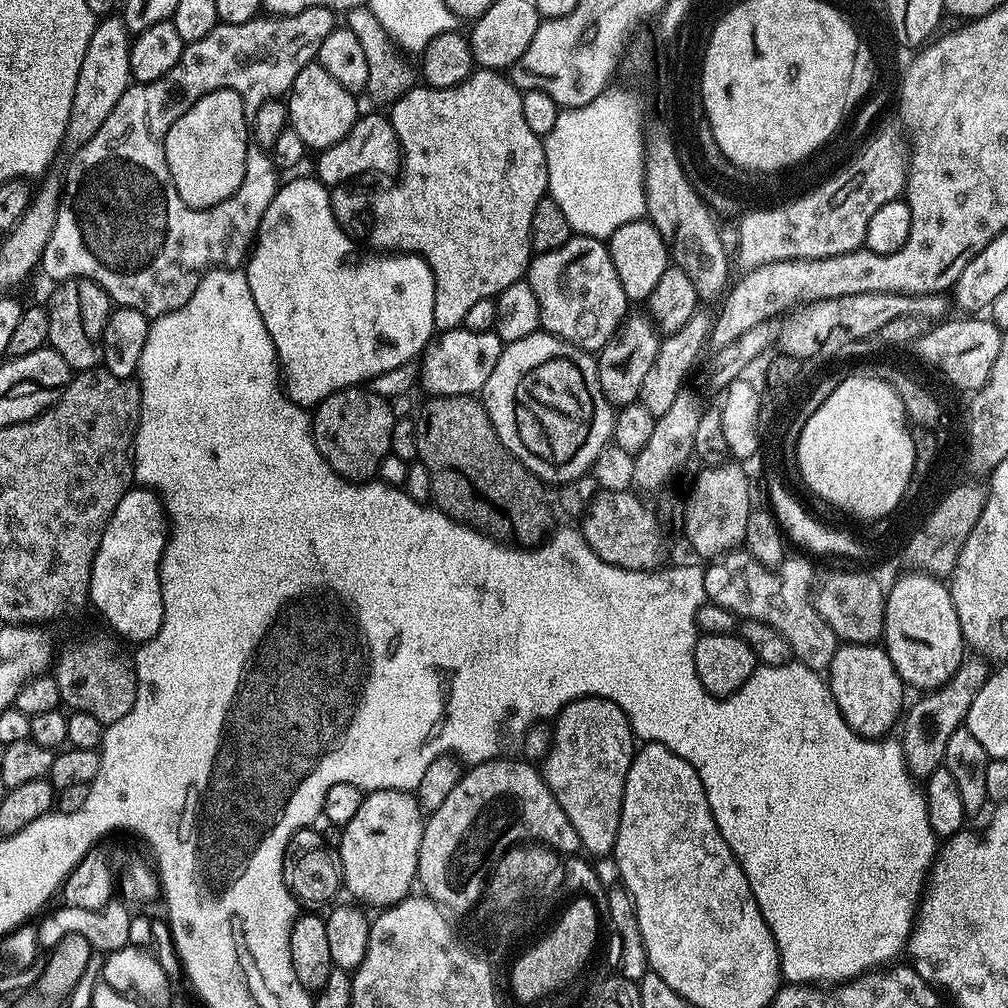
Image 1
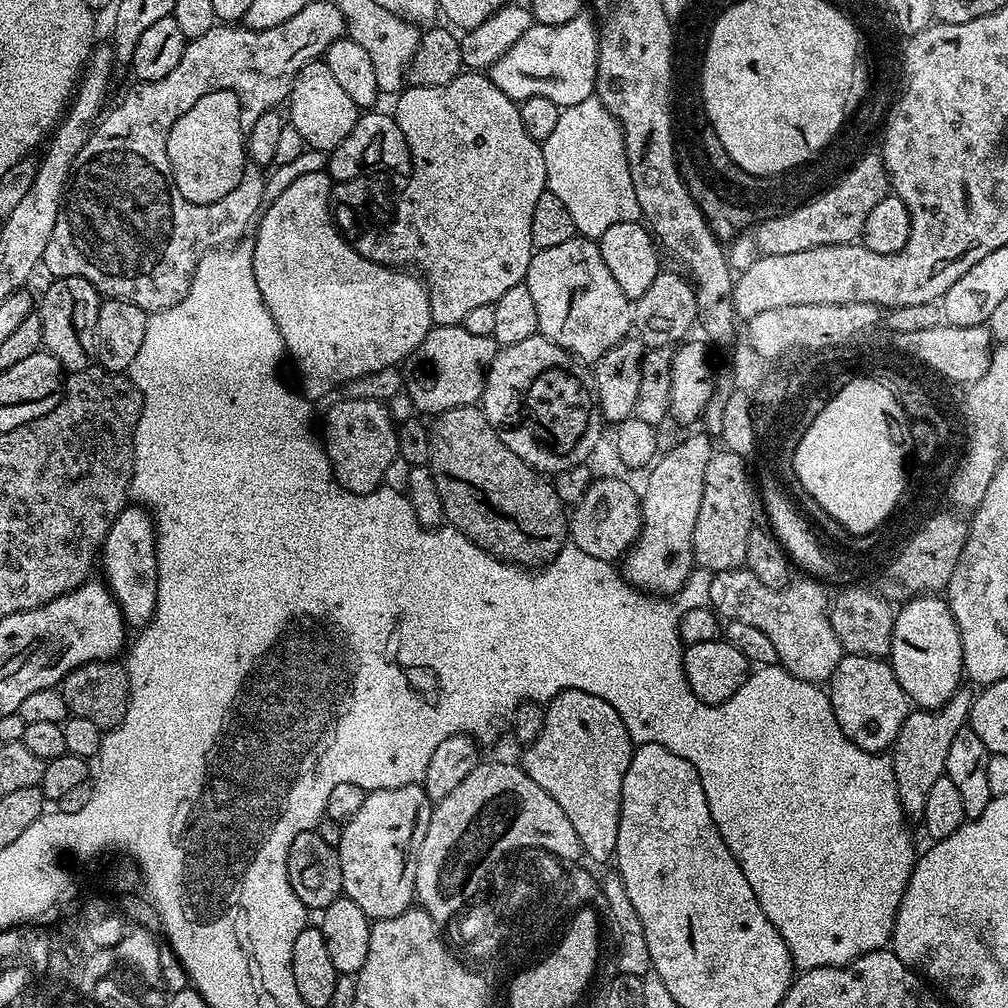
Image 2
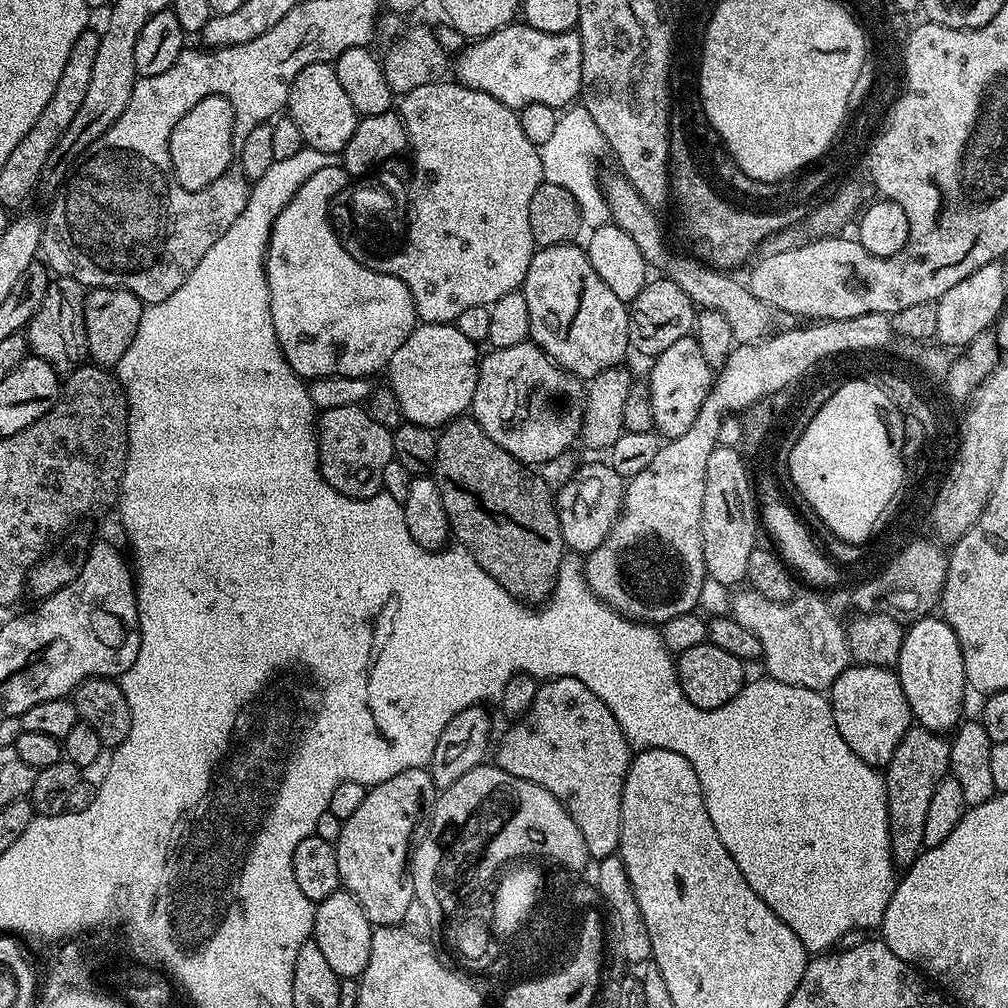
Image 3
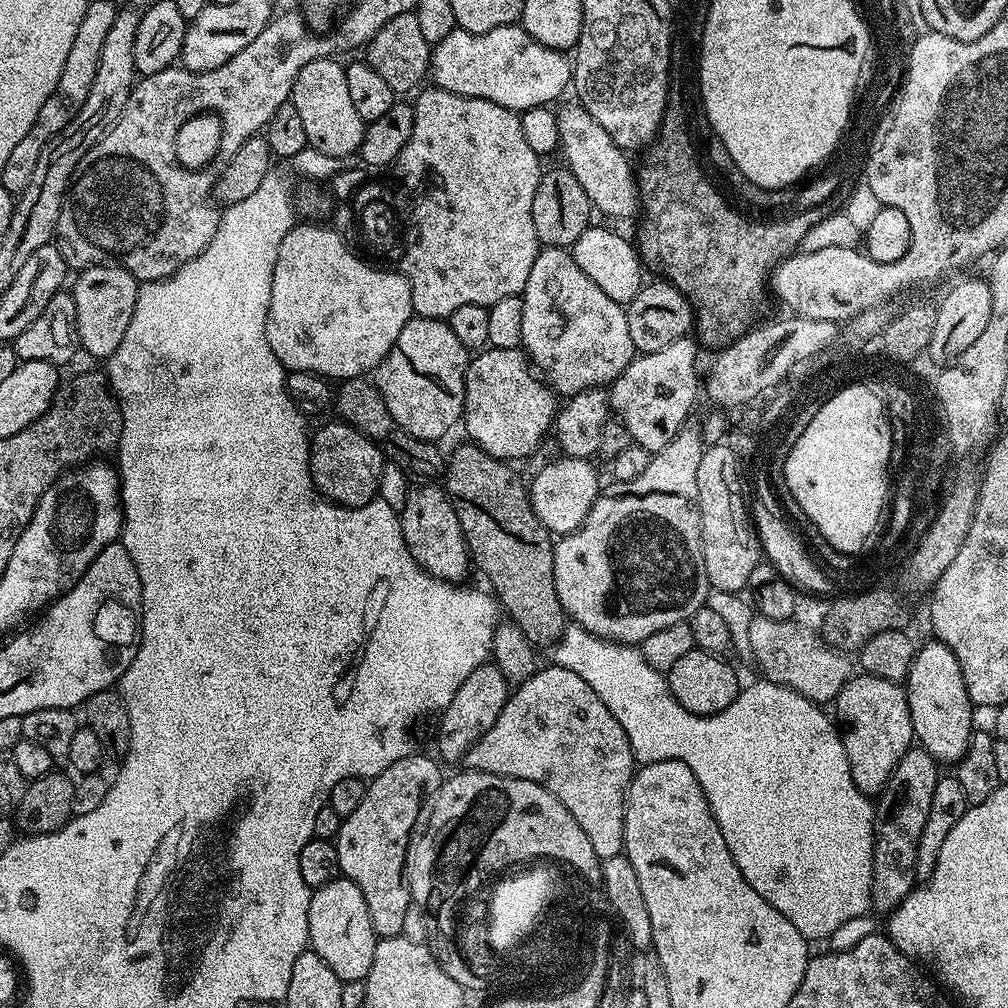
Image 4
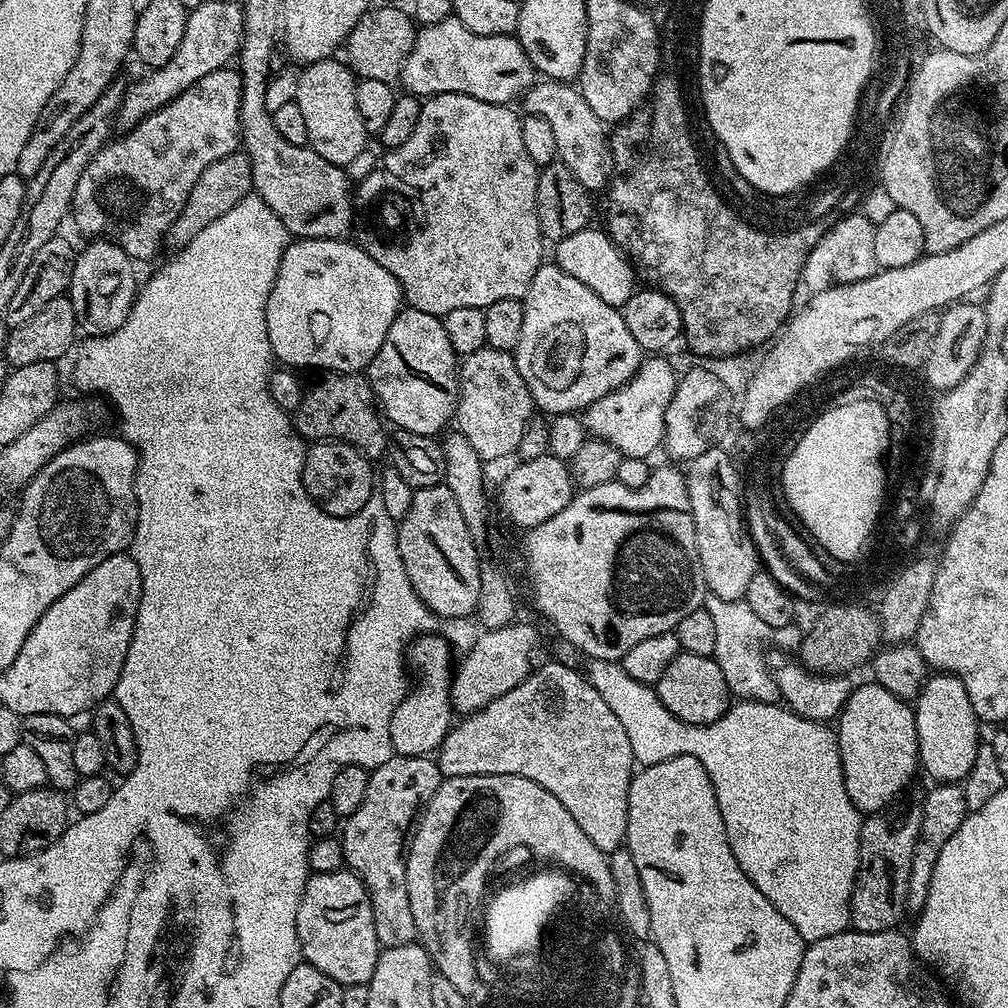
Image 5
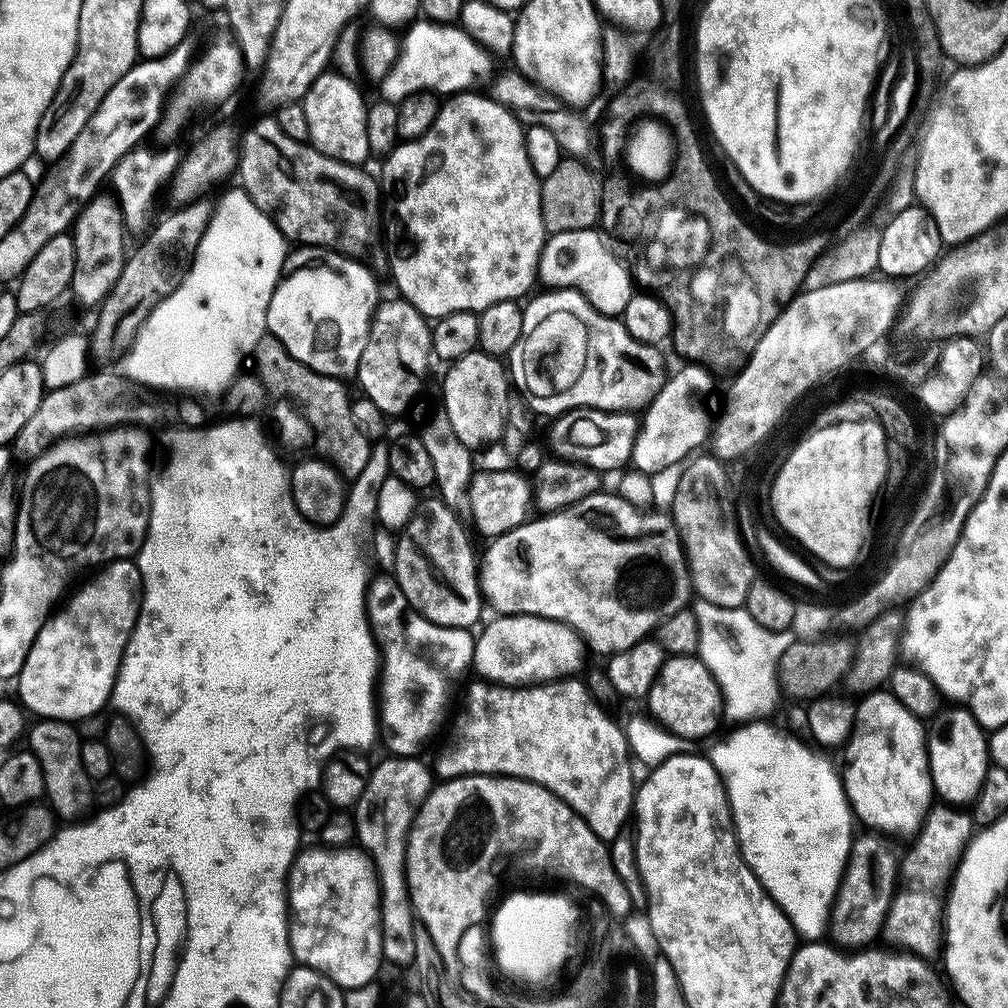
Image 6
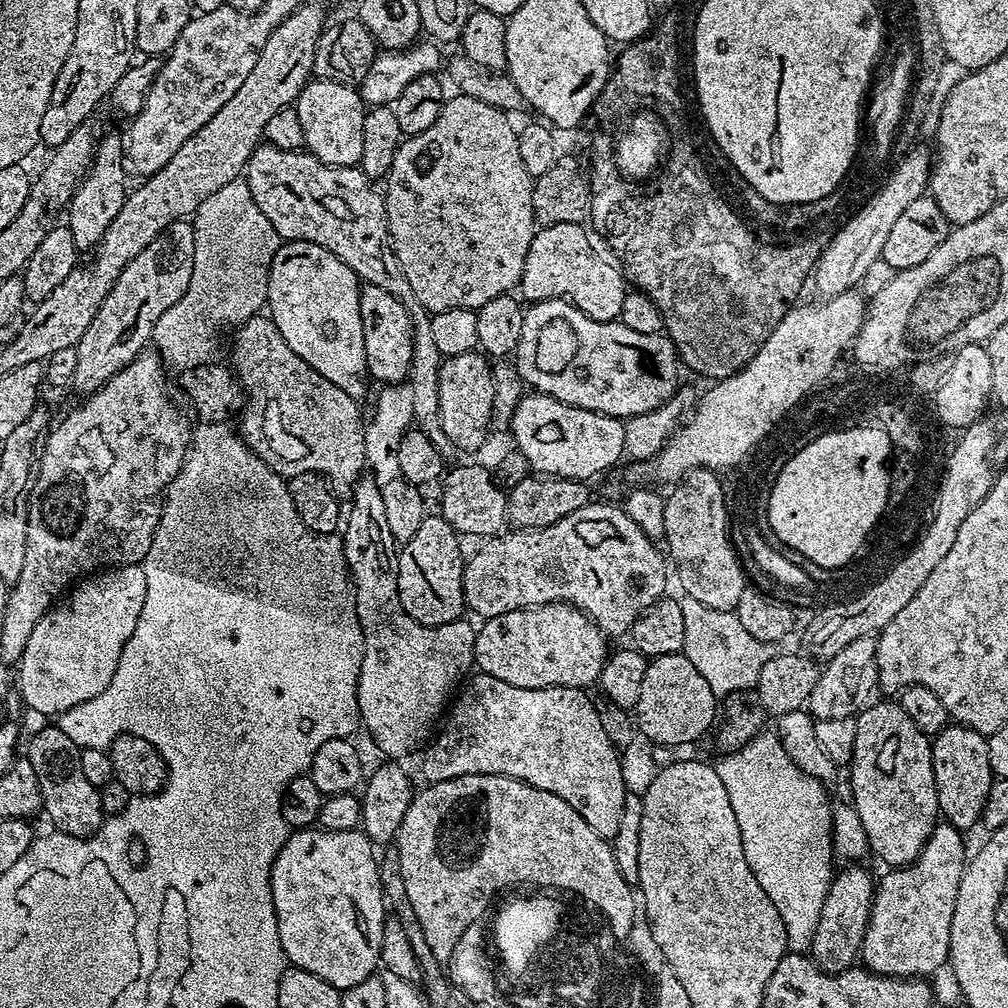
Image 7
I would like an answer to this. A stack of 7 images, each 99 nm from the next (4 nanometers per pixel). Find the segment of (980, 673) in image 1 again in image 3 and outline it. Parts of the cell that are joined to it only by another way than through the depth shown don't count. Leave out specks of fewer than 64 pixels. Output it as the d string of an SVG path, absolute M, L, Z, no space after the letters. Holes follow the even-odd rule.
M913 726L898 742L892 760L886 765L884 785L888 787L888 825L892 835L892 862L897 869L907 870L924 848L926 813L934 786L949 775L950 740L947 735L928 728Z

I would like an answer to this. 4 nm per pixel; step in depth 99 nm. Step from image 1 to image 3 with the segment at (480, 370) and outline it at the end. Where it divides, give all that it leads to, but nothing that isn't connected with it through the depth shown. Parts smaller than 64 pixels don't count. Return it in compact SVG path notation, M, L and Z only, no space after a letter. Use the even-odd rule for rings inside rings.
M417 323L412 333L394 350L394 358L390 358L386 369L387 387L398 398L400 415L407 423L417 424L423 428L439 429L456 417L465 415L471 409L476 379L480 369L481 353L476 353L477 341L465 338L462 330L458 330L455 323L451 324L426 324Z

